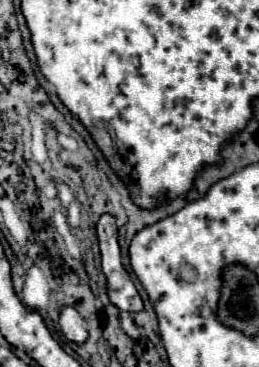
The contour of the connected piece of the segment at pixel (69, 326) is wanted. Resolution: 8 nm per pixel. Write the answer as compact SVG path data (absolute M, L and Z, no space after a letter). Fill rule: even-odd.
M64 307L60 311L60 329L74 343L84 343L88 339L86 323L74 307Z

